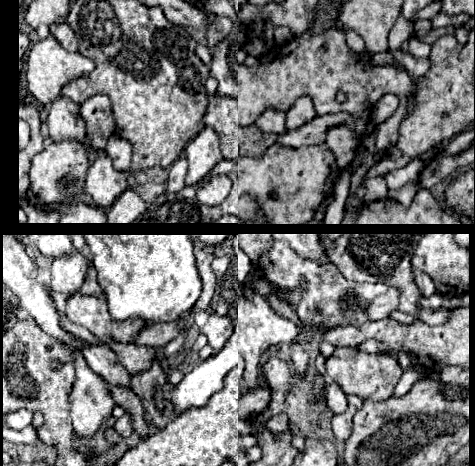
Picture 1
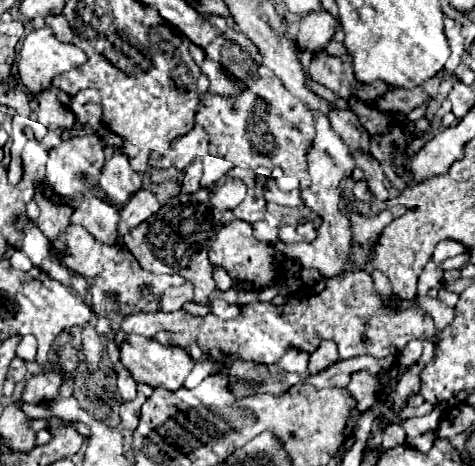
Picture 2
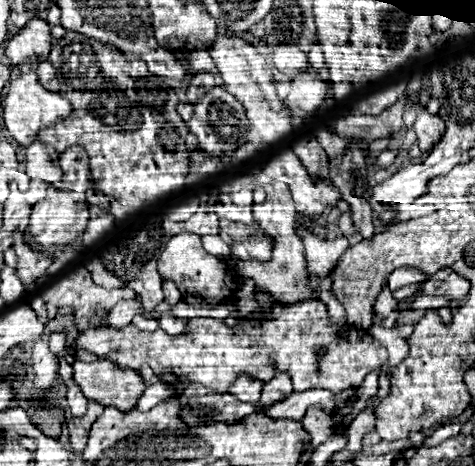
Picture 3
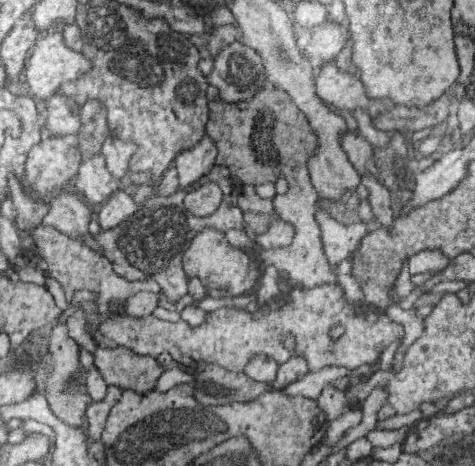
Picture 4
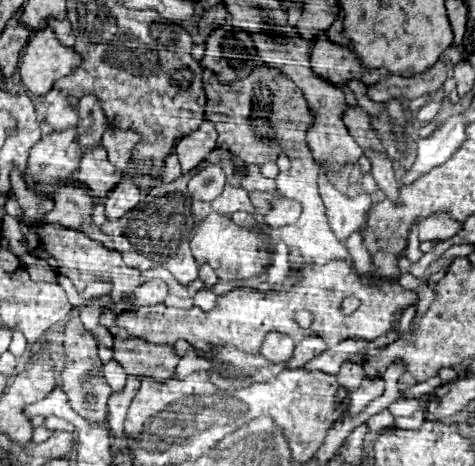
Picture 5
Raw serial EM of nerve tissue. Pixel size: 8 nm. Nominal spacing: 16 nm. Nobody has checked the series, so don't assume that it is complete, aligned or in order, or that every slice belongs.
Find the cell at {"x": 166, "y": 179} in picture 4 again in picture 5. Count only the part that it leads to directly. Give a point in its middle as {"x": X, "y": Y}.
{"x": 171, "y": 171}

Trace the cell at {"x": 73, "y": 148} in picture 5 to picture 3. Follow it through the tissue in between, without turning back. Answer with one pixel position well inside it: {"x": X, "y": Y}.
{"x": 58, "y": 222}

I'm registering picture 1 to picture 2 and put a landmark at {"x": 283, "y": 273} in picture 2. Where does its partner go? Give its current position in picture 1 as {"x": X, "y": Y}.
{"x": 254, "y": 34}

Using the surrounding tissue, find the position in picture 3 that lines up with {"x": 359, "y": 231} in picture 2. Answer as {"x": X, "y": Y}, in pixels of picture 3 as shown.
{"x": 316, "y": 257}

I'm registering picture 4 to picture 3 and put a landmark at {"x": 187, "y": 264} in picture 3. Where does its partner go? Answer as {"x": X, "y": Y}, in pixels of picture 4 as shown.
{"x": 212, "y": 260}

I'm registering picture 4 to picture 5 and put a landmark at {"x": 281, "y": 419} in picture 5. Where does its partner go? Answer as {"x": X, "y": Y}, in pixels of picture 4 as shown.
{"x": 257, "y": 440}

